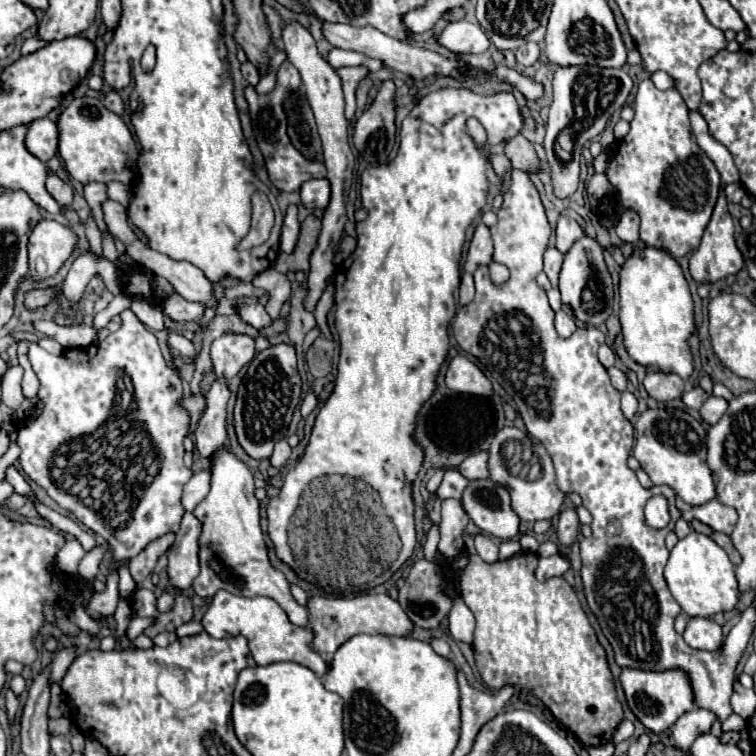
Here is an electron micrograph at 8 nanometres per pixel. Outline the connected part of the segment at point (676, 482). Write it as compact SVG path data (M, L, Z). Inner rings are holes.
M649 408L643 414L639 414L637 424L635 424L633 456L639 460L641 468L647 472L647 476L651 478L651 482L655 486L659 486L659 484L671 486L675 490L677 498L681 498L683 502L687 502L691 506L701 506L717 496L711 470L707 468L707 432L701 426L701 422L697 422L687 412L671 410L671 408Z

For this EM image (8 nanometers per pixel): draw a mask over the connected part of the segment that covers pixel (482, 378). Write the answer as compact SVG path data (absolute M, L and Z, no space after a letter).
M457 354L447 368L445 384L461 394L479 394L489 396L491 394L491 382L489 378L465 356Z

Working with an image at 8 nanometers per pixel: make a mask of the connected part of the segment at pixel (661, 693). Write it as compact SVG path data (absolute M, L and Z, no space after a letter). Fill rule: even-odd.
M625 668L621 674L621 684L623 684L625 696L627 696L629 708L655 734L669 730L681 714L695 708L691 680L687 680L687 674L679 668L663 670L663 672L643 672L643 670L635 670L635 668ZM645 692L647 692L647 706L645 706Z

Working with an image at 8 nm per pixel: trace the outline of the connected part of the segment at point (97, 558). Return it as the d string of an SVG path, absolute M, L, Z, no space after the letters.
M103 544L103 546L95 546L91 552L87 552L87 554L83 556L83 560L79 562L79 574L81 574L85 580L93 580L93 578L95 578L97 570L99 570L99 562L101 562L101 558L103 558L103 554L105 554L107 550L109 550L109 546Z

